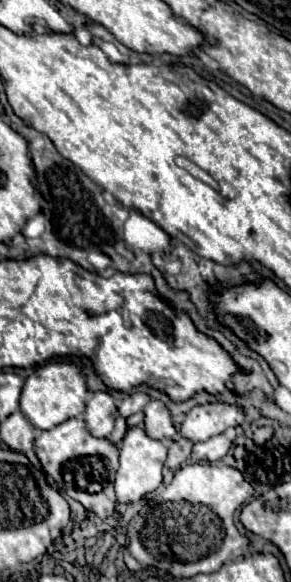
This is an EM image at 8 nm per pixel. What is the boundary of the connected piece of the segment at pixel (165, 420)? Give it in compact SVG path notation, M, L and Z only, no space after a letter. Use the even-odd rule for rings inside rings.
M151 400L145 408L145 430L151 438L163 440L163 438L173 438L175 436L175 426L171 412L161 400Z

